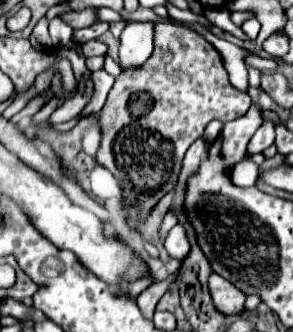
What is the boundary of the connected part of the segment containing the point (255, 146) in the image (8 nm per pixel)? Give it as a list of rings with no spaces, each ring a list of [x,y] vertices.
[[[265,121],[263,127],[251,137],[251,141],[247,145],[247,155],[265,151],[269,145],[273,145],[273,141],[275,141],[275,125],[273,125],[273,121]]]

